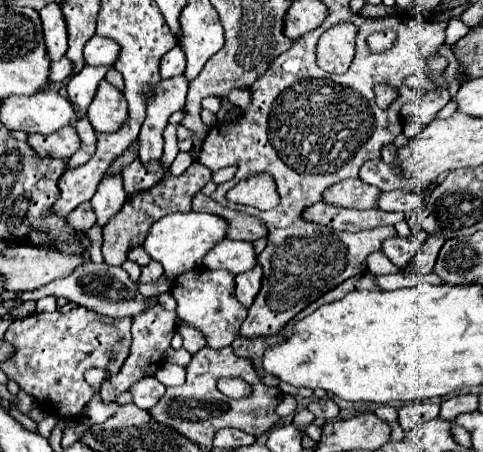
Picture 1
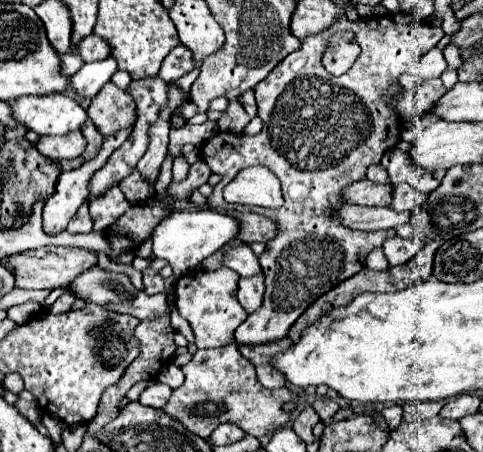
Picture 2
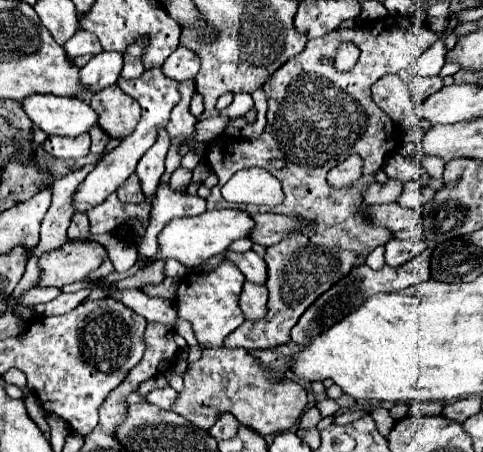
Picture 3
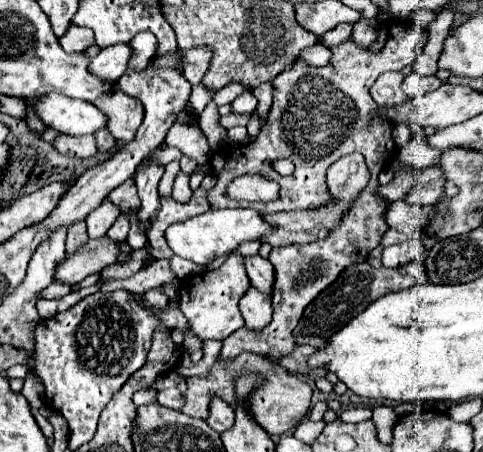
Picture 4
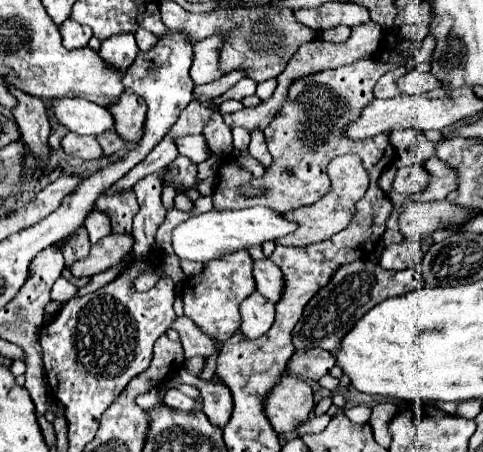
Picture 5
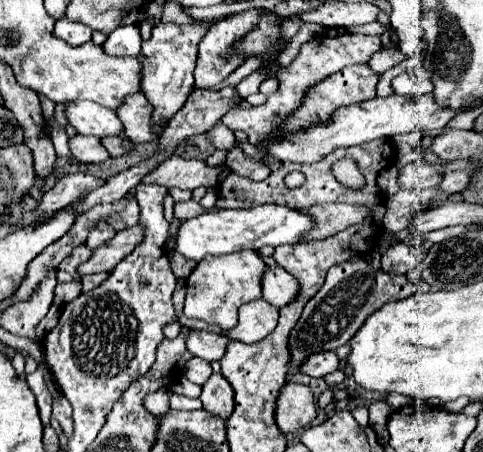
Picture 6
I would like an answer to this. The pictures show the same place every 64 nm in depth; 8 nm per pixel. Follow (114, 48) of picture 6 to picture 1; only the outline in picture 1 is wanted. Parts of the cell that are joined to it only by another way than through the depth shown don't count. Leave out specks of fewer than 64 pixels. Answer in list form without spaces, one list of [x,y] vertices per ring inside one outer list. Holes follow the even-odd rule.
[[[84,66],[78,74],[74,74],[68,82],[68,98],[80,108],[80,118],[86,116],[86,108],[92,102],[100,82],[106,78],[110,66]]]

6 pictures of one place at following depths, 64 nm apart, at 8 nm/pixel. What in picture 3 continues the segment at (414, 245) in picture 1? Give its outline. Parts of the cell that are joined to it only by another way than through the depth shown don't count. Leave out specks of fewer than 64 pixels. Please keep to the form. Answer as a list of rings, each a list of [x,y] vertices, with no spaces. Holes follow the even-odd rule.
[[[420,238],[390,240],[386,244],[386,264],[388,266],[402,266],[404,262],[418,256],[424,248],[426,248],[426,244]]]

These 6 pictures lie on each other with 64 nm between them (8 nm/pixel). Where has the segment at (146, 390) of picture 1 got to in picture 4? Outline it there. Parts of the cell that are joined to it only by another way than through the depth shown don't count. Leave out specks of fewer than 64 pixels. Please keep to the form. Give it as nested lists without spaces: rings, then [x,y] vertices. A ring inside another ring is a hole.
[[[168,388],[168,390],[158,392],[158,404],[172,408],[172,410],[182,410],[186,404],[186,398],[178,388]]]

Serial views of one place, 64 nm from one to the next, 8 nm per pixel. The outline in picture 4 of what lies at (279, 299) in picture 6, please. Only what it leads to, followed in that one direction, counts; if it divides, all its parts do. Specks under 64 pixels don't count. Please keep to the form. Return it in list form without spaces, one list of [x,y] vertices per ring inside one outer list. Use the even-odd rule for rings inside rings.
[[[248,256],[246,258],[246,272],[254,288],[264,292],[266,296],[272,296],[274,282],[276,282],[276,272],[274,266],[268,258],[262,256]]]

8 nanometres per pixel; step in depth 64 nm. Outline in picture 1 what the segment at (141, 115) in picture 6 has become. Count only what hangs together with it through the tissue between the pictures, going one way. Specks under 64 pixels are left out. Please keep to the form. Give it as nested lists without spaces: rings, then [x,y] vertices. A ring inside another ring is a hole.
[[[100,82],[100,90],[88,106],[88,118],[96,132],[110,134],[120,130],[120,124],[128,120],[128,102],[124,94],[110,82]]]

